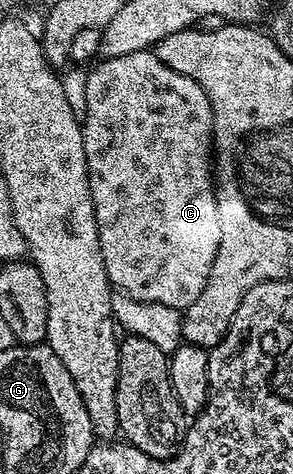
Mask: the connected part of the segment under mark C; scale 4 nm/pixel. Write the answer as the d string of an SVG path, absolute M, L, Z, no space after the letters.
M151 50L121 54L117 58L103 58L95 66L96 68L88 74L87 81L83 84L81 123L85 142L85 162L89 174L89 190L93 194L93 210L97 218L97 234L101 242L101 258L105 262L107 281L110 282L112 289L134 300L186 310L193 302L197 302L197 298L201 298L201 290L205 290L205 282L209 282L209 270L213 270L213 258L217 258L217 250L221 246L221 218L217 214L213 179L211 103L205 90L197 86L193 78L185 78L185 74L177 74L175 68L165 66L165 62L161 62L161 58L157 58Z

